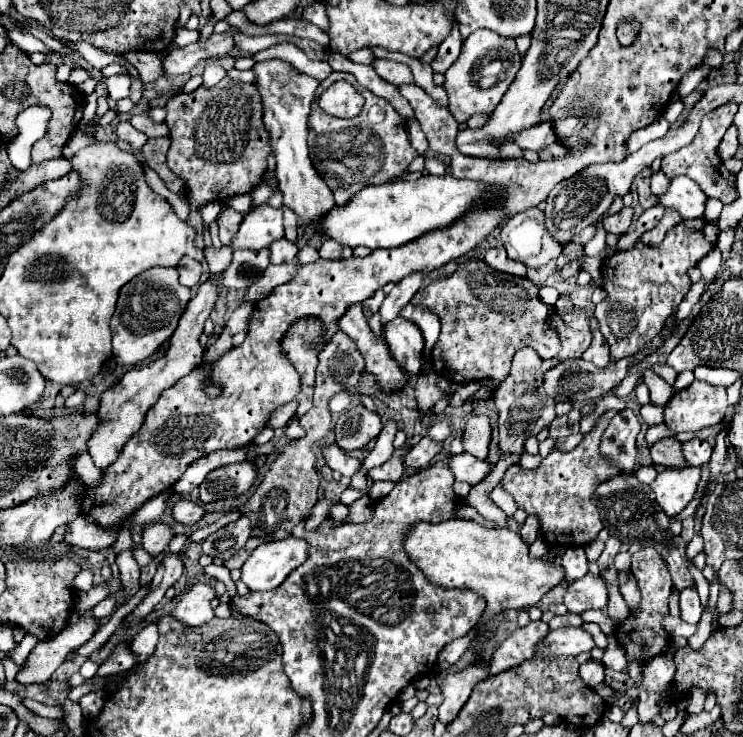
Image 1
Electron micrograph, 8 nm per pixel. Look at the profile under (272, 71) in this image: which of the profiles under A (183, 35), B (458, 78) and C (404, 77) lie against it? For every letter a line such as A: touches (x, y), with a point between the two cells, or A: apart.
A: apart
B: apart
C: apart

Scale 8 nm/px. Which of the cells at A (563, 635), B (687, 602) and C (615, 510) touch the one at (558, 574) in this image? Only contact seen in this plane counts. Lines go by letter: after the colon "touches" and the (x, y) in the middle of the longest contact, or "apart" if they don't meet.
A: apart
B: apart
C: apart

